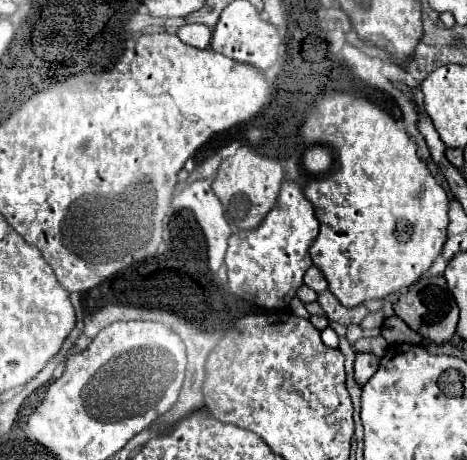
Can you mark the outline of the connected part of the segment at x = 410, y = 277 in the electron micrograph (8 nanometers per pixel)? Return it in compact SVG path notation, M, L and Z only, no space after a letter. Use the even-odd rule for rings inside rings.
M329 94L329 96L323 96L323 100L319 100L315 104L315 108L311 110L309 118L305 120L303 128L301 128L301 136L305 140L305 144L325 144L333 150L335 154L335 164L331 166L331 170L327 174L323 174L321 178L315 178L313 182L309 182L305 186L305 196L307 200L315 206L315 216L317 220L321 222L321 230L319 230L319 236L313 240L311 248L309 248L309 254L311 254L311 260L313 264L323 272L323 276L327 278L327 284L329 284L329 290L333 292L333 296L347 308L353 308L357 304L363 304L367 300L373 300L373 298L385 298L387 294L393 294L393 292L399 292L403 288L409 288L413 286L427 270L429 266L433 264L433 260L441 254L443 250L443 244L447 240L447 224L449 224L449 216L447 216L447 208L449 208L449 198L445 194L445 190L437 184L435 178L431 178L431 172L429 168L425 166L425 162L417 156L417 146L415 142L409 138L409 134L405 134L401 128L397 128L395 120L383 112L379 106L371 104L369 100L365 98L355 98L351 94Z

